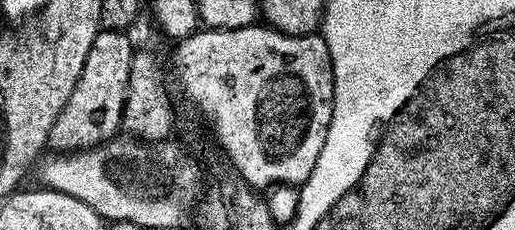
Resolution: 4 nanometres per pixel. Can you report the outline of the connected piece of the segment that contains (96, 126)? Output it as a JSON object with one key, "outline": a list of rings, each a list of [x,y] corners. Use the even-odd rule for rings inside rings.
{"outline":[[[103,29],[96,41],[92,41],[92,49],[88,49],[88,61],[84,61],[84,69],[80,69],[76,89],[72,89],[72,97],[68,97],[64,109],[60,109],[60,117],[56,117],[56,125],[52,125],[49,146],[55,152],[87,151],[89,147],[98,147],[119,134],[128,93],[128,73],[136,50],[128,36],[126,31]]]}

